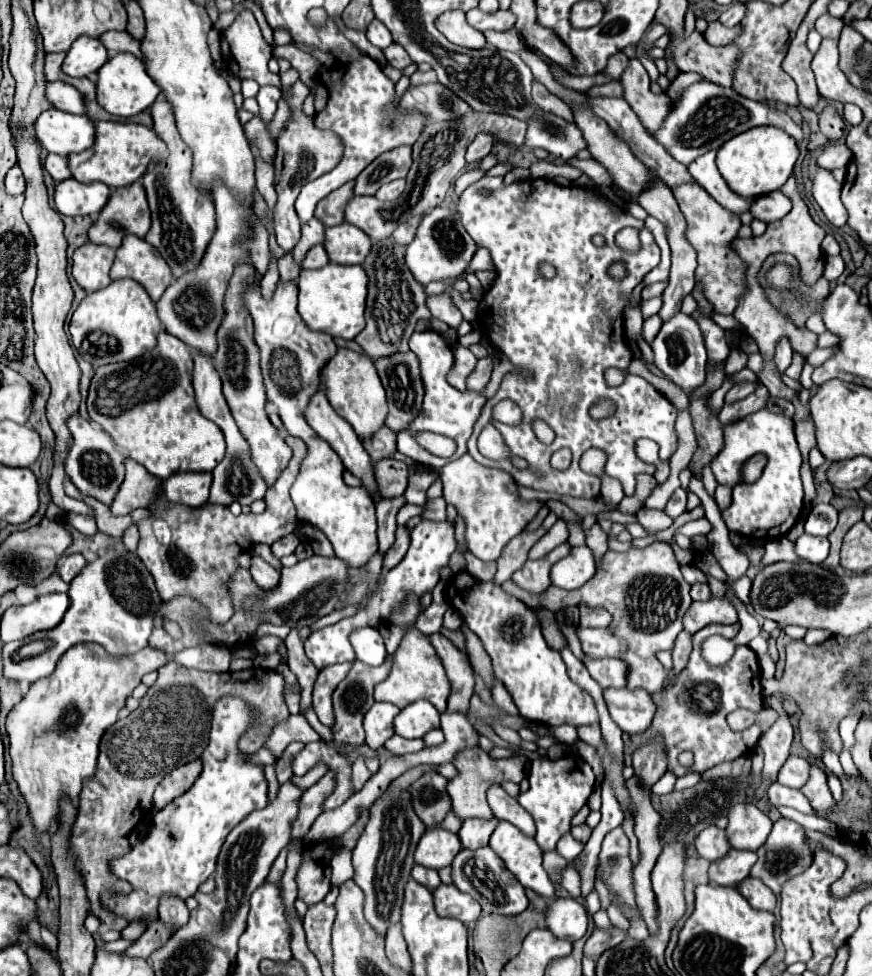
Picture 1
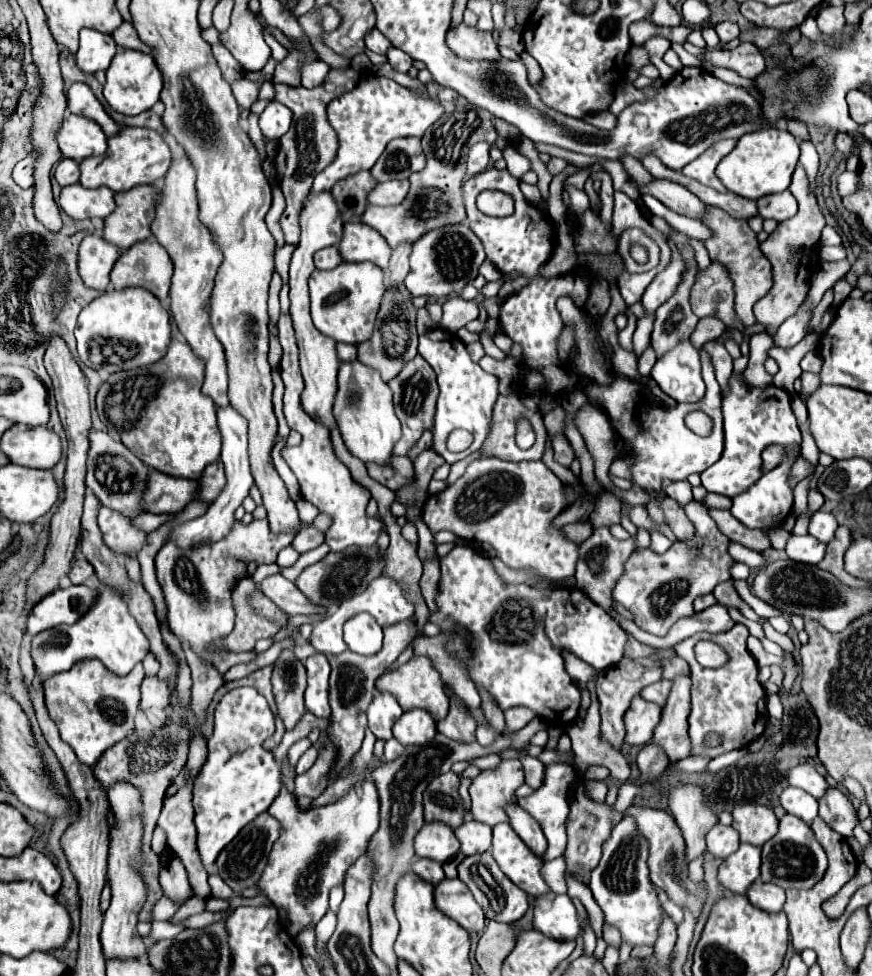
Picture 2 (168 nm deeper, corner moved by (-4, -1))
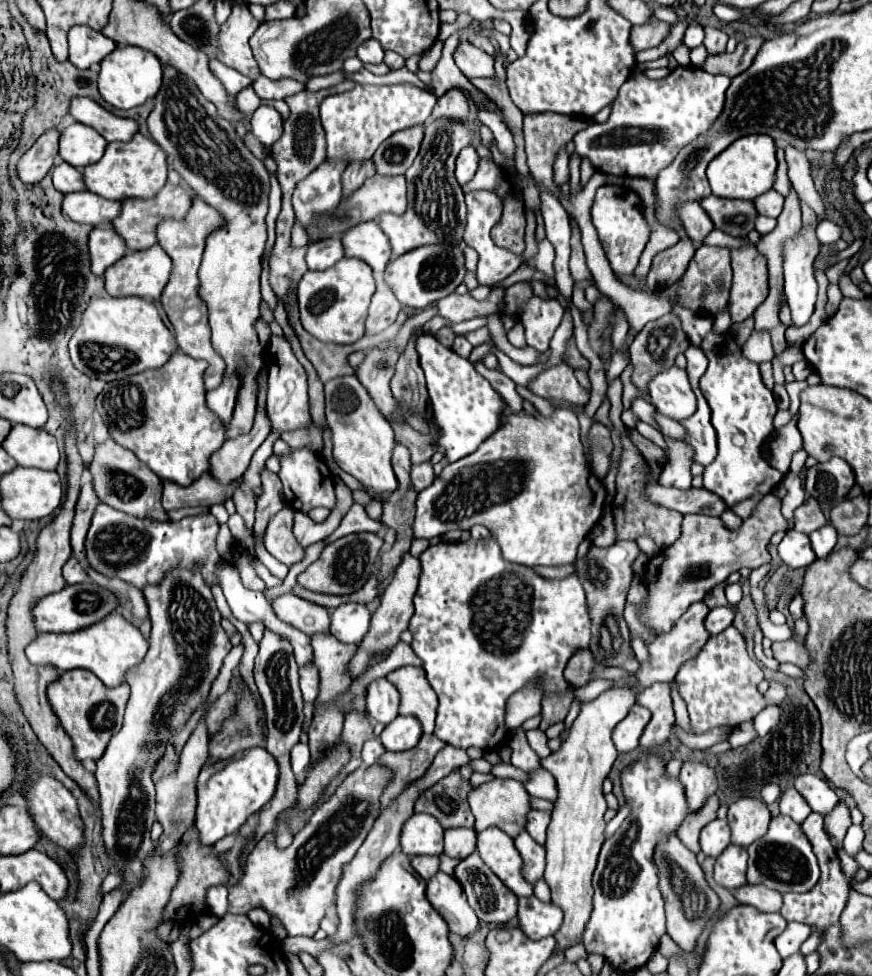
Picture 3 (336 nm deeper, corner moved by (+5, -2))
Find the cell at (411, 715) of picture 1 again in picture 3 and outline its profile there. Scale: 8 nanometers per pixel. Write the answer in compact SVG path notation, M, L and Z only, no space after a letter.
M399 715L393 723L389 723L381 733L381 743L387 751L405 751L413 749L421 739L423 729L417 717L403 717Z

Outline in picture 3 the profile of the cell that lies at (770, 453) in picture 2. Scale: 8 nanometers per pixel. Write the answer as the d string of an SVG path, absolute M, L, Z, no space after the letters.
M795 419L791 423L787 423L785 427L781 427L775 437L773 437L773 443L769 447L769 465L773 465L777 471L781 471L783 475L789 471L789 465L791 465L791 457L795 451L799 451L803 447L803 441L801 441L801 433L797 429L797 423Z

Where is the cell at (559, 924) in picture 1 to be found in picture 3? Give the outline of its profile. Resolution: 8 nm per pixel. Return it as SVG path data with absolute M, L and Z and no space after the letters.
M535 895L519 899L519 927L529 939L543 939L555 935L563 923L563 911L549 903L543 903Z

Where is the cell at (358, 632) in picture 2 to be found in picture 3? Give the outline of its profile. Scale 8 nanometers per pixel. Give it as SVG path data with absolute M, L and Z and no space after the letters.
M343 603L331 615L331 635L345 645L359 645L369 631L371 611L361 603Z

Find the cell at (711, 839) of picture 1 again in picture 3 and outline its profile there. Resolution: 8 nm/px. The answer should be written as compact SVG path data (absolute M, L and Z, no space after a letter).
M715 819L707 823L701 831L701 851L709 857L717 857L729 845L729 825L725 819Z

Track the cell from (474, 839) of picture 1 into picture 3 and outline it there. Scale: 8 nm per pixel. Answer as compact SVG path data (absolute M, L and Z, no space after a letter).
M447 829L445 831L445 855L465 859L477 849L477 831L475 829Z

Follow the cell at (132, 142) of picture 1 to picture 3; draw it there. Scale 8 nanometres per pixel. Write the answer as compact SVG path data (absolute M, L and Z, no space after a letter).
M135 133L131 141L127 143L109 143L105 149L105 155L87 167L81 169L83 181L87 191L97 193L105 199L127 199L127 197L139 197L149 199L153 197L167 179L167 155L165 151L151 139L143 137L141 133Z

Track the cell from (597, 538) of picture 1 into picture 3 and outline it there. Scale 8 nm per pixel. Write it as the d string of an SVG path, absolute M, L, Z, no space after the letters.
M635 637L631 640L631 646L635 653L636 659L642 663L649 658L649 652L645 643L638 637Z

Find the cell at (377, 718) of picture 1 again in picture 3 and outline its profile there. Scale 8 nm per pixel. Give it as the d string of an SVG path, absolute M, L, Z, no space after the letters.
M377 679L367 689L367 715L377 723L391 723L399 713L399 693L387 679Z

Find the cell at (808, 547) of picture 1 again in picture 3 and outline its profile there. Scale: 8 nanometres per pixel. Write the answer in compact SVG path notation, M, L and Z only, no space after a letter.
M787 531L783 541L779 543L779 557L783 559L785 565L797 569L797 567L807 567L815 561L815 553L811 549L809 537L805 533L797 531Z

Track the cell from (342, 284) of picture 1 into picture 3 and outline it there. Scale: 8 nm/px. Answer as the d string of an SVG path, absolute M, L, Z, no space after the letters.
M343 257L325 271L307 271L299 281L299 311L301 325L307 333L323 343L349 345L363 337L367 309L371 295L375 293L375 281L369 265L357 259Z

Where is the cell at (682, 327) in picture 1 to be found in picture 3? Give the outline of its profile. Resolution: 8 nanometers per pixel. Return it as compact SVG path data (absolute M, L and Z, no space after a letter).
M673 365L653 377L649 383L649 397L651 403L661 411L663 415L681 421L695 413L695 393L689 385L687 371Z

